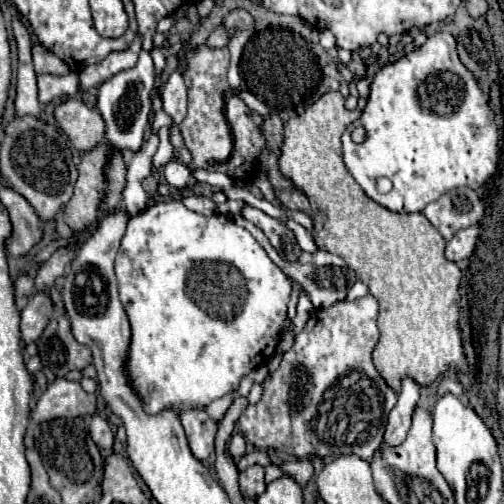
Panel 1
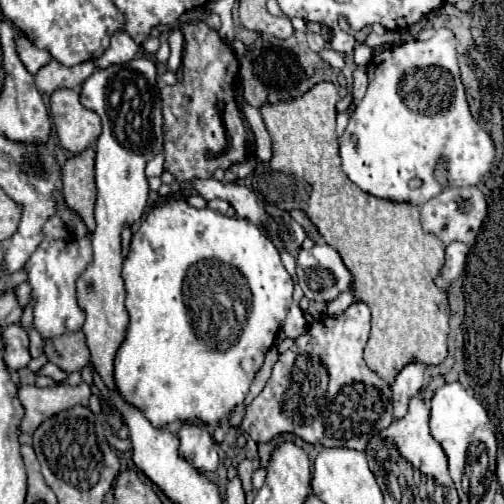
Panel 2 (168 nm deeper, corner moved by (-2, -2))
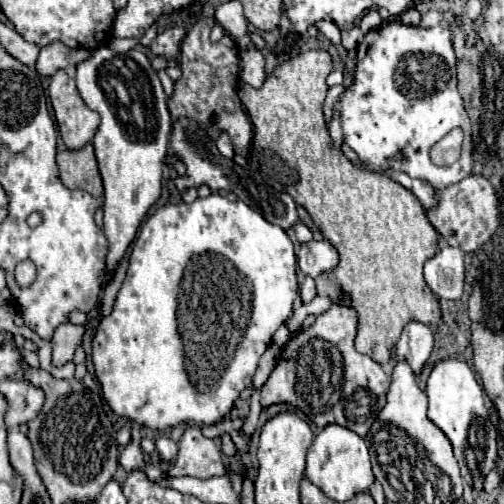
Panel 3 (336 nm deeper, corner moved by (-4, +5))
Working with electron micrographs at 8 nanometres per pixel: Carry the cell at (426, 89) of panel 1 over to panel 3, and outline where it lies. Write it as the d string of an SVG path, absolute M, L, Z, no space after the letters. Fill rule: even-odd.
M391 21L381 25L379 29L371 29L359 43L353 83L339 95L333 111L339 115L345 143L359 155L365 169L379 173L385 173L385 169L389 167L401 169L411 177L429 181L437 189L443 189L445 185L453 185L461 181L461 177L467 177L471 173L473 169L471 123L463 109L463 99L457 91L455 51L453 51L449 27L451 25L447 21L431 29ZM455 127L459 127L465 135L461 157L453 165L437 167L435 163L431 163L429 151L437 141L443 139L443 135L447 135Z

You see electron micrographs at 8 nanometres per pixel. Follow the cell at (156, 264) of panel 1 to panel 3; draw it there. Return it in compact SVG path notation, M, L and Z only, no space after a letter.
M209 195L205 199L195 199L193 203L167 203L165 207L157 209L155 215L147 219L147 223L141 227L135 245L131 249L129 267L125 281L117 293L117 299L113 303L113 309L109 317L103 317L99 321L99 327L93 337L93 367L95 377L101 385L103 397L111 411L117 417L127 417L135 423L141 423L149 429L169 429L179 423L197 423L197 425L215 425L225 419L225 415L231 411L233 401L239 397L239 393L251 385L257 363L265 349L271 343L273 333L279 329L281 323L285 323L291 317L291 307L297 297L297 259L293 251L293 243L285 229L279 225L269 223L261 213L247 207L243 201L229 201L221 195Z

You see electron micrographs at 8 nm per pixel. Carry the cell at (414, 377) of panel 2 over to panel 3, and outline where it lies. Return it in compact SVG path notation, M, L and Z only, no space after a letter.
M409 321L395 345L397 357L407 361L413 373L419 373L433 351L433 329L419 321Z

